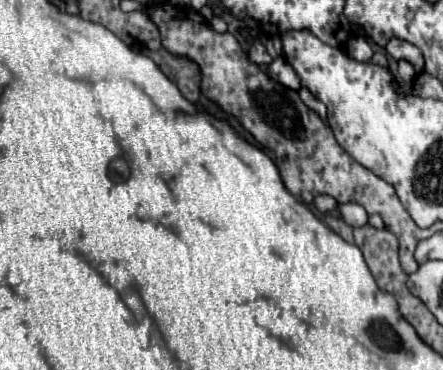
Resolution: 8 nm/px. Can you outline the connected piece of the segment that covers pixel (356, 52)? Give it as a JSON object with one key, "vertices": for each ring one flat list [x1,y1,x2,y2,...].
{"vertices":[[354,36,354,38,350,38,348,40,348,44,346,44,346,52,352,56,352,58,356,58,358,62,370,62,372,60,372,48,370,48,370,44,366,42,366,38,362,38,362,36]]}

